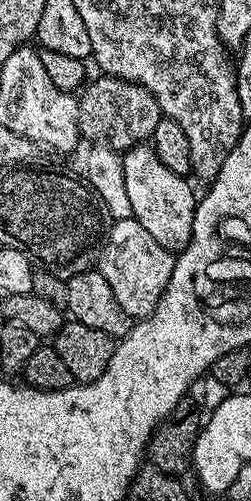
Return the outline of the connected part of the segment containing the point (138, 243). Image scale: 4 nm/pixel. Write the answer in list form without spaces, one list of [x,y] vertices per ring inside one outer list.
[[[125,216],[115,222],[109,234],[107,231],[99,254],[96,269],[110,285],[114,298],[128,313],[129,319],[139,320],[146,317],[156,307],[166,284],[169,283],[175,253],[160,244],[136,218]]]

